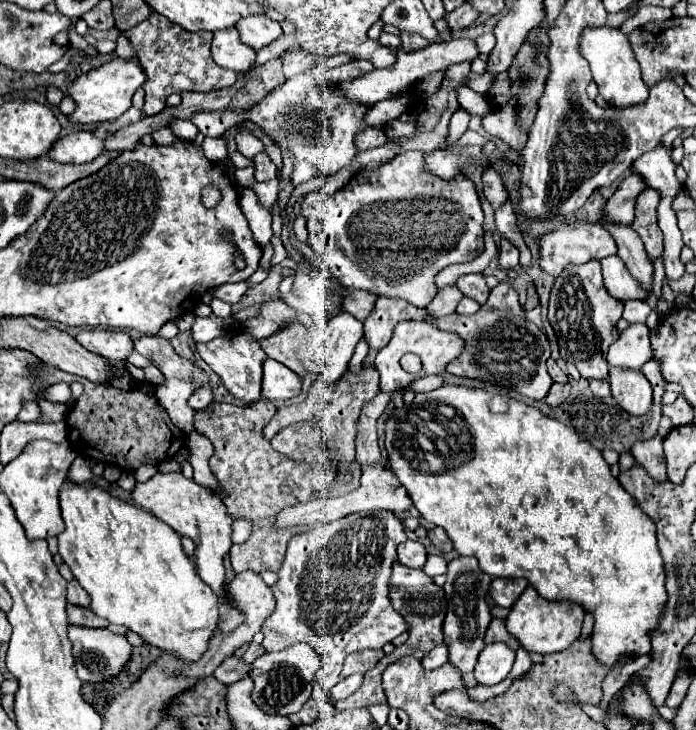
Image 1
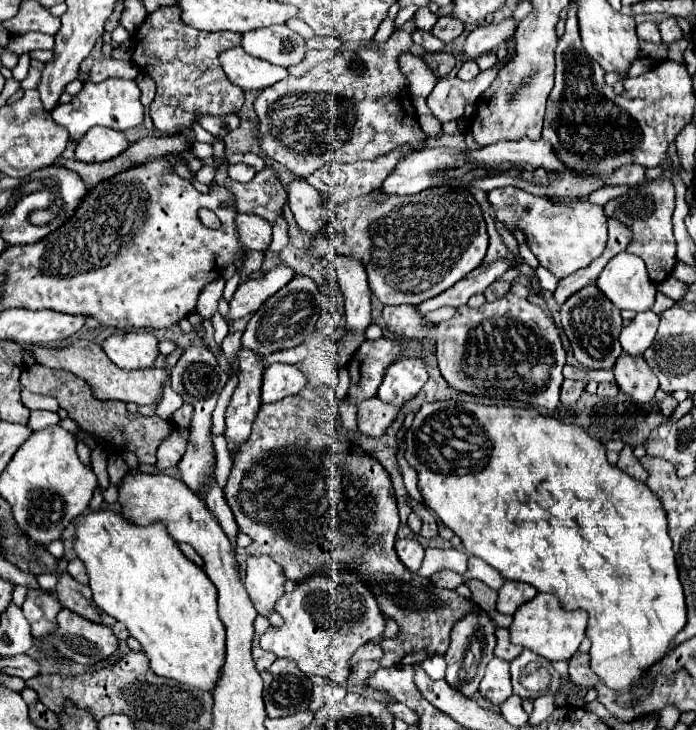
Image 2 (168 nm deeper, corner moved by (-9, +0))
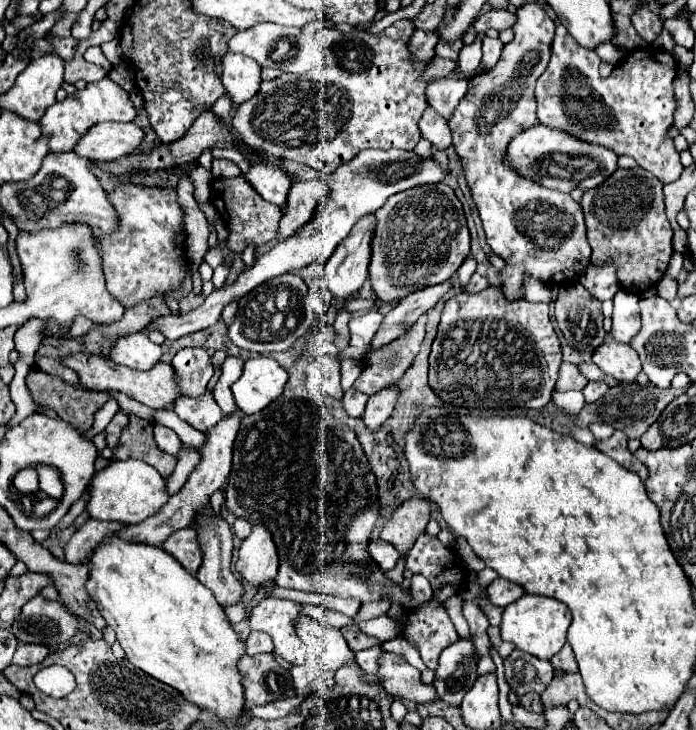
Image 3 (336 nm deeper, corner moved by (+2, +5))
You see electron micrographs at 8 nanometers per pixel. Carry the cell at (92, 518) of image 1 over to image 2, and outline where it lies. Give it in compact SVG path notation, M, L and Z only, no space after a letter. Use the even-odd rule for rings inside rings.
M100 508L78 516L74 528L74 552L86 566L94 604L128 628L130 636L142 644L156 674L200 690L212 690L224 664L224 624L218 618L216 588L204 570L182 554L178 542L168 534L166 524L138 526L118 512Z

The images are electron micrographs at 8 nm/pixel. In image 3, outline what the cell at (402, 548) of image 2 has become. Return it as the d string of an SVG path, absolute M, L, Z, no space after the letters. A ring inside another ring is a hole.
M371 539L367 543L367 553L381 567L381 571L393 569L393 565L399 559L397 557L397 551L393 551L393 547L391 545L385 545L385 541L381 541L381 539Z

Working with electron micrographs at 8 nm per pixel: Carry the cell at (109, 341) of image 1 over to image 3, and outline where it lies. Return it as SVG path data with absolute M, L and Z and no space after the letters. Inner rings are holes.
M139 331L119 337L111 349L111 359L131 369L151 369L161 359L161 347L155 345L145 331Z

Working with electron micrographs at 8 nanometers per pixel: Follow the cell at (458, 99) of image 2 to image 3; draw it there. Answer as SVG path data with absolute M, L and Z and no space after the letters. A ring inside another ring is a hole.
M431 107L426 109L423 117L419 119L419 133L439 151L445 151L452 144L452 134L447 121L437 115Z

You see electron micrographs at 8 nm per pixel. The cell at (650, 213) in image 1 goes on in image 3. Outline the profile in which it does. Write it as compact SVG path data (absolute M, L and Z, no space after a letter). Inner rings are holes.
M641 167L617 169L599 187L583 193L587 239L593 249L591 263L613 263L617 279L625 291L647 291L665 275L673 247L673 229L665 217L663 183Z

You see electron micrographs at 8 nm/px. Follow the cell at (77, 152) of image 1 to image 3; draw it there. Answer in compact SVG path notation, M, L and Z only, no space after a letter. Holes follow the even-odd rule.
M101 123L77 143L75 153L85 159L115 161L139 151L145 133L135 123Z

